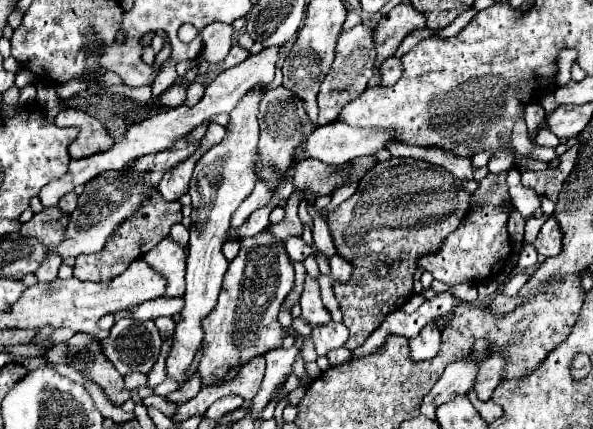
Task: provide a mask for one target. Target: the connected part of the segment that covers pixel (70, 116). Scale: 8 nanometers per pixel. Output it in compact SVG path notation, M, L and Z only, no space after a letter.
M65 110L55 118L55 124L59 126L79 126L79 138L77 144L69 146L69 156L71 158L87 158L93 156L97 152L105 152L113 146L111 136L107 136L107 132L103 132L103 124L81 112L81 110Z

